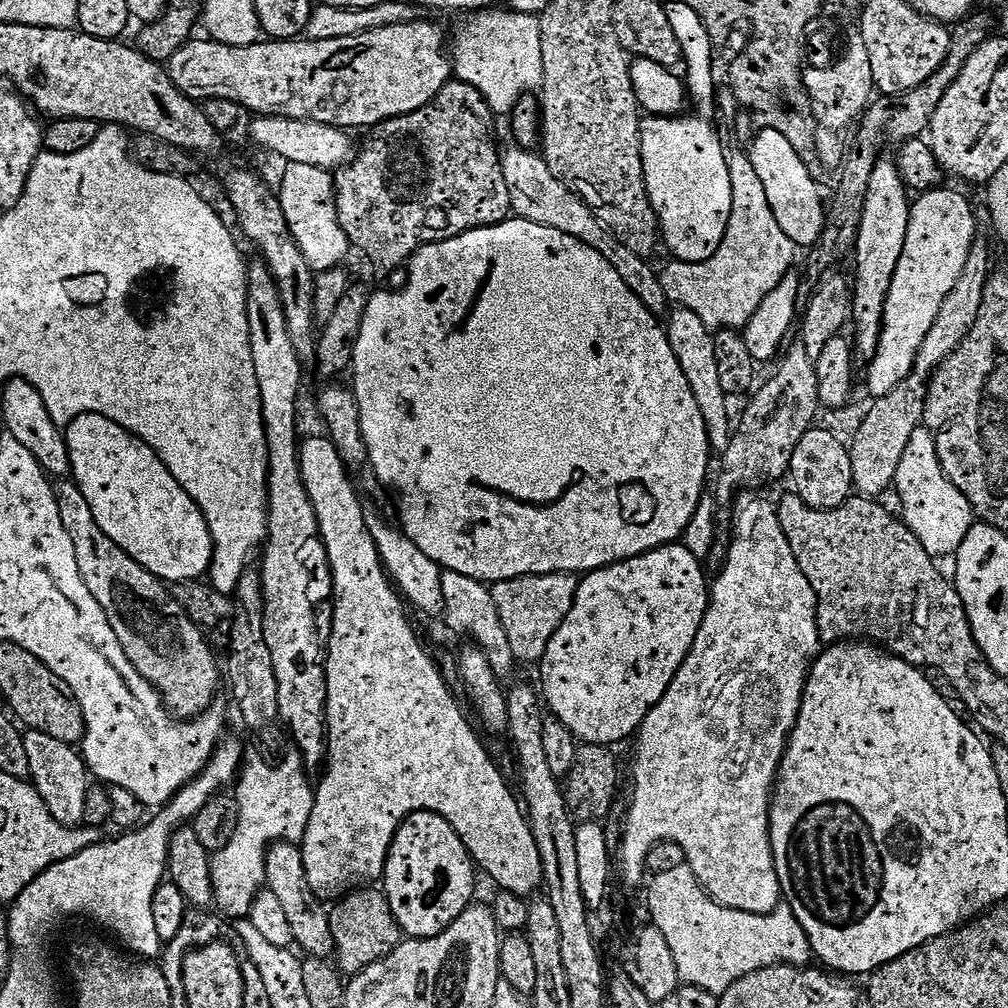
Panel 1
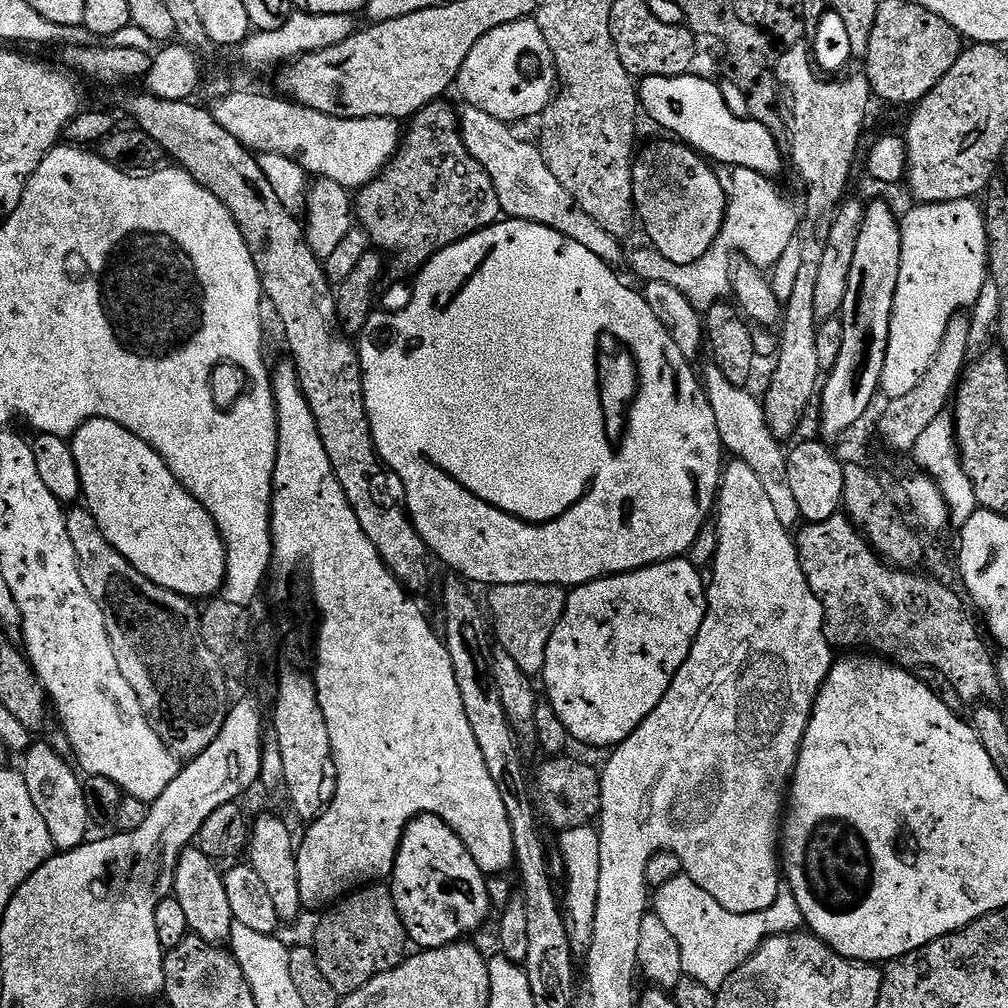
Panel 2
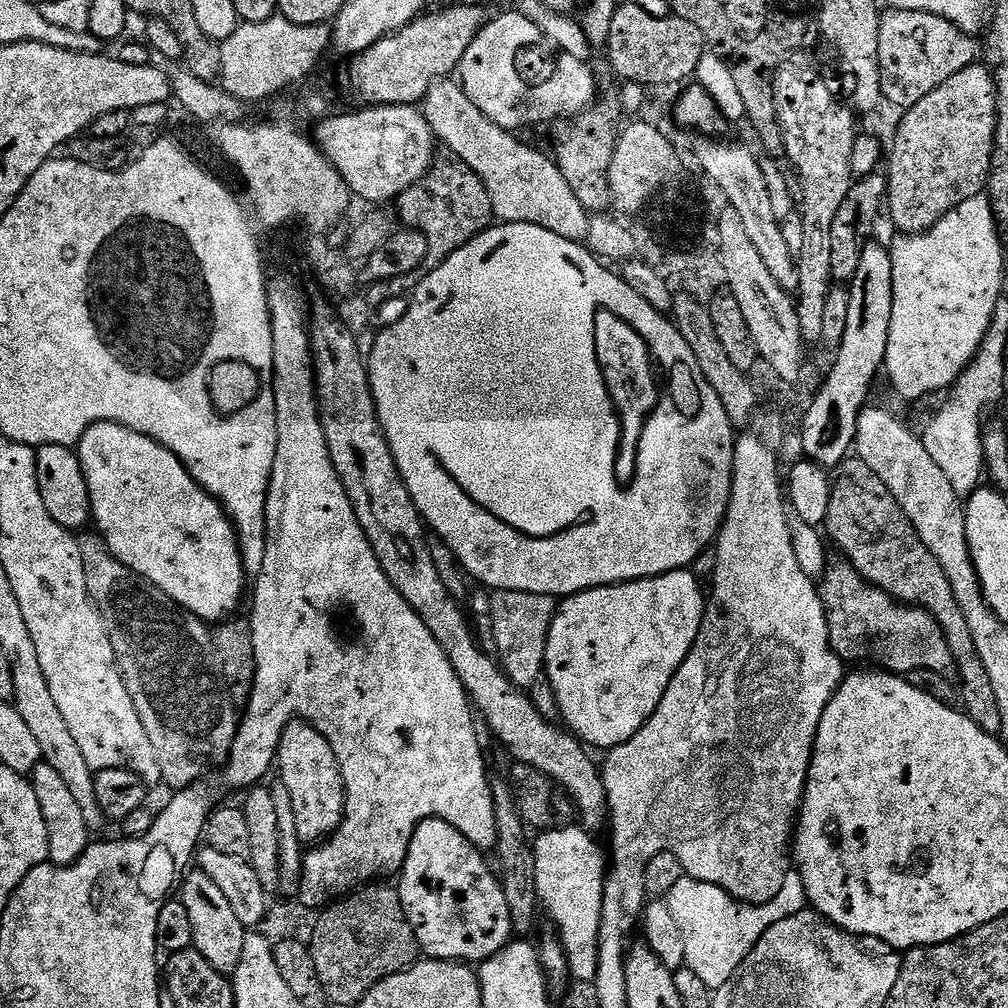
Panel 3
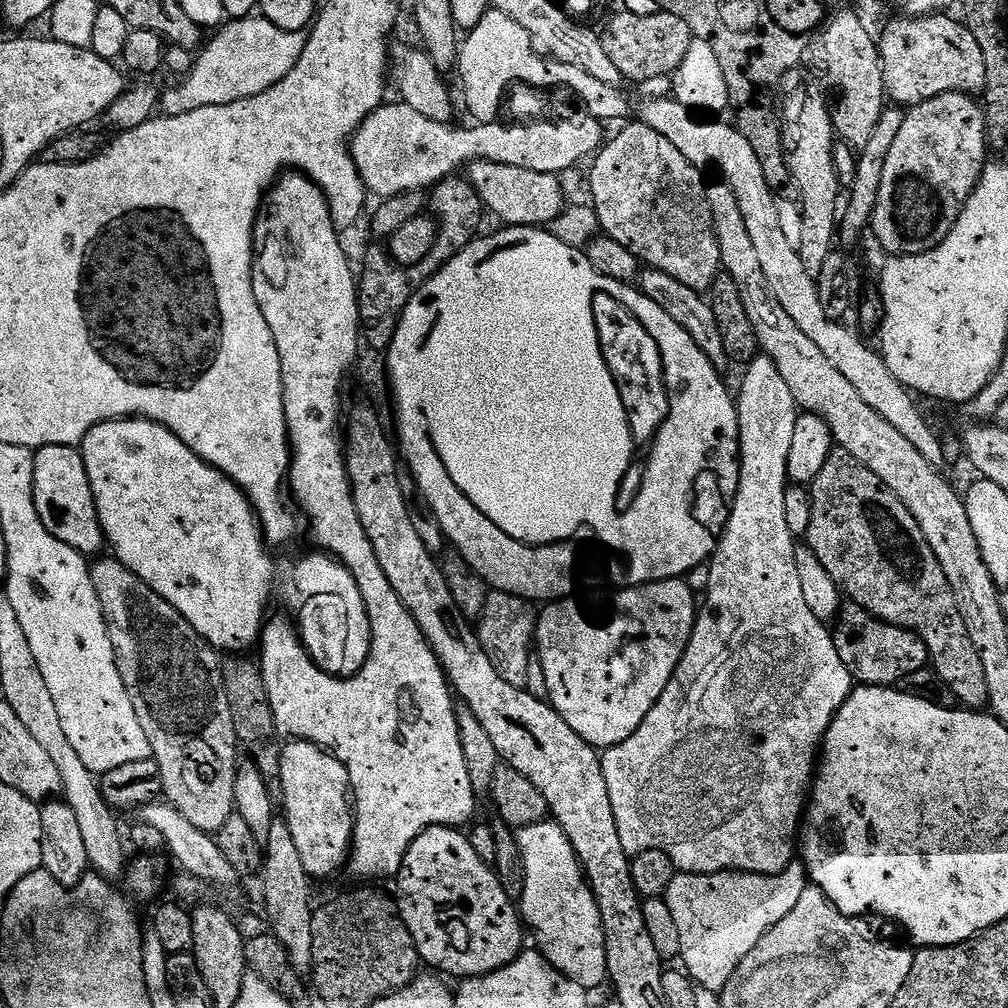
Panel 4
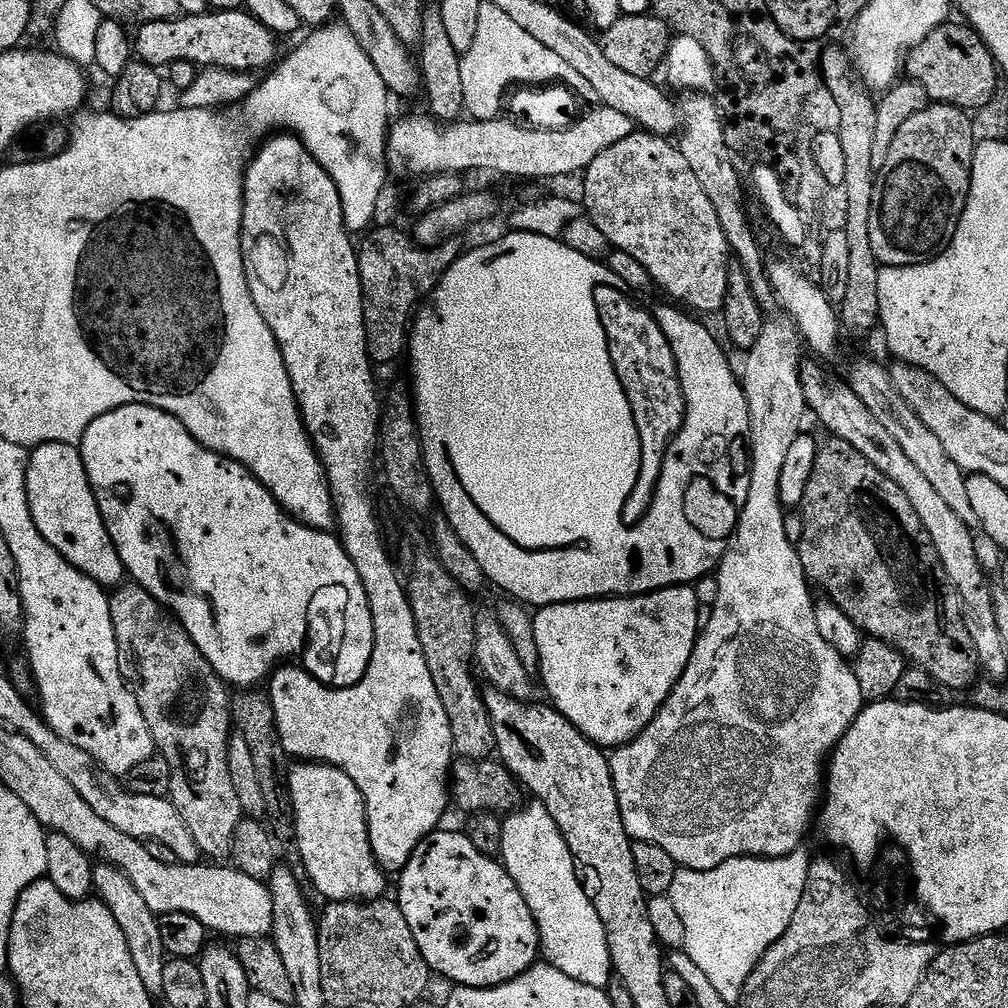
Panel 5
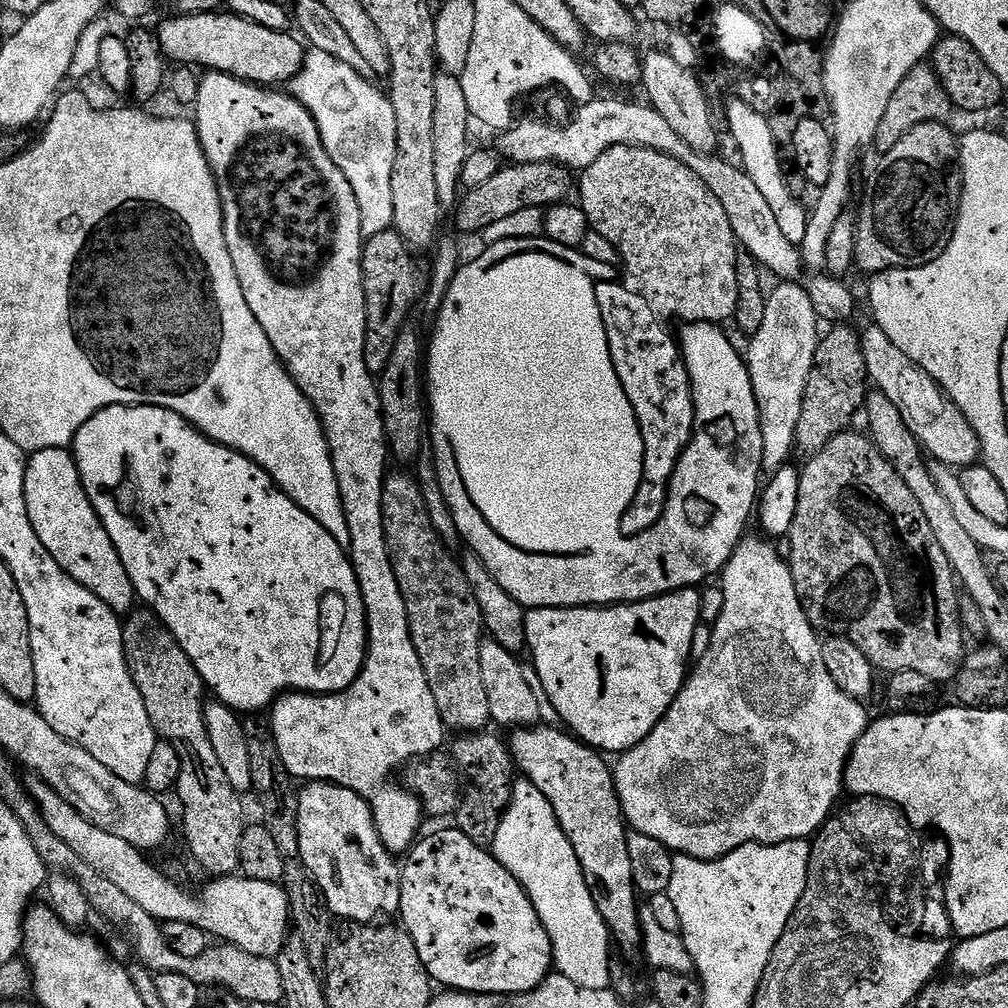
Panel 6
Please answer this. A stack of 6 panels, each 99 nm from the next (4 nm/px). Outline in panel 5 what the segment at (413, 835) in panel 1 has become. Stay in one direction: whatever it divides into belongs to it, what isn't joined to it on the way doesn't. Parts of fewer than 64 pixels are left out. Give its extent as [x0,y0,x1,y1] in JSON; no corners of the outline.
[398,830,541,988]

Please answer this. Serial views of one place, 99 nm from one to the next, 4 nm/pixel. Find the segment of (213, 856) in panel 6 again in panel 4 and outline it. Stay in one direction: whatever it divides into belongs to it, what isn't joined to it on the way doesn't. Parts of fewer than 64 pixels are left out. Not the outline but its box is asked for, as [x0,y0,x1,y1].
[90,558,238,834]

